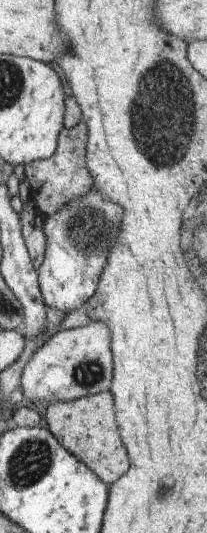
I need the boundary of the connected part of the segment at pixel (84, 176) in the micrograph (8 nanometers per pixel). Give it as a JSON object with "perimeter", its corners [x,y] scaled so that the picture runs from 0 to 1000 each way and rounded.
{"perimeter":[[[386,225],[348,242],[300,240],[271,283],[232,298],[121,310],[121,330],[145,338],[145,373],[174,381],[213,407],[251,403],[300,392],[309,383],[333,383],[454,355],[415,298],[425,248],[406,225]]]}

